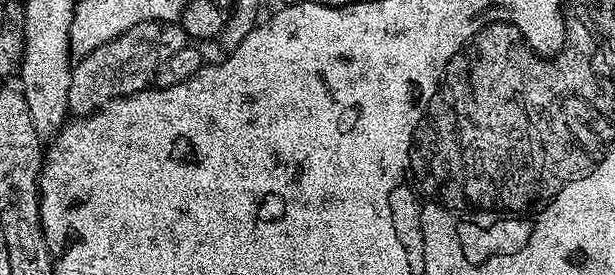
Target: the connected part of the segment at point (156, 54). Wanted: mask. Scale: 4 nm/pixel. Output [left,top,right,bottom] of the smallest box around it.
[68,20,188,117]

